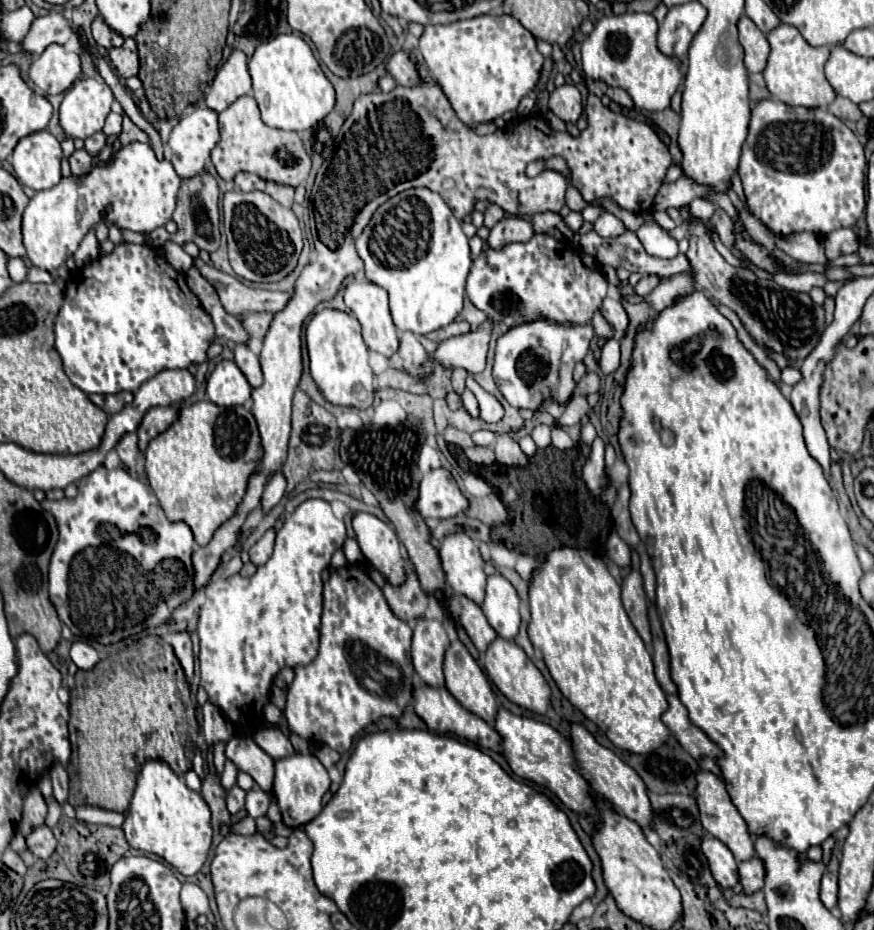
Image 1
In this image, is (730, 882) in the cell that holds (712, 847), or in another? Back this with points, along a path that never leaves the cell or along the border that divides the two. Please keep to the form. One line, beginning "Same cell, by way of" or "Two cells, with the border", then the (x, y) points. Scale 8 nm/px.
Same cell, by way of (727, 872)

